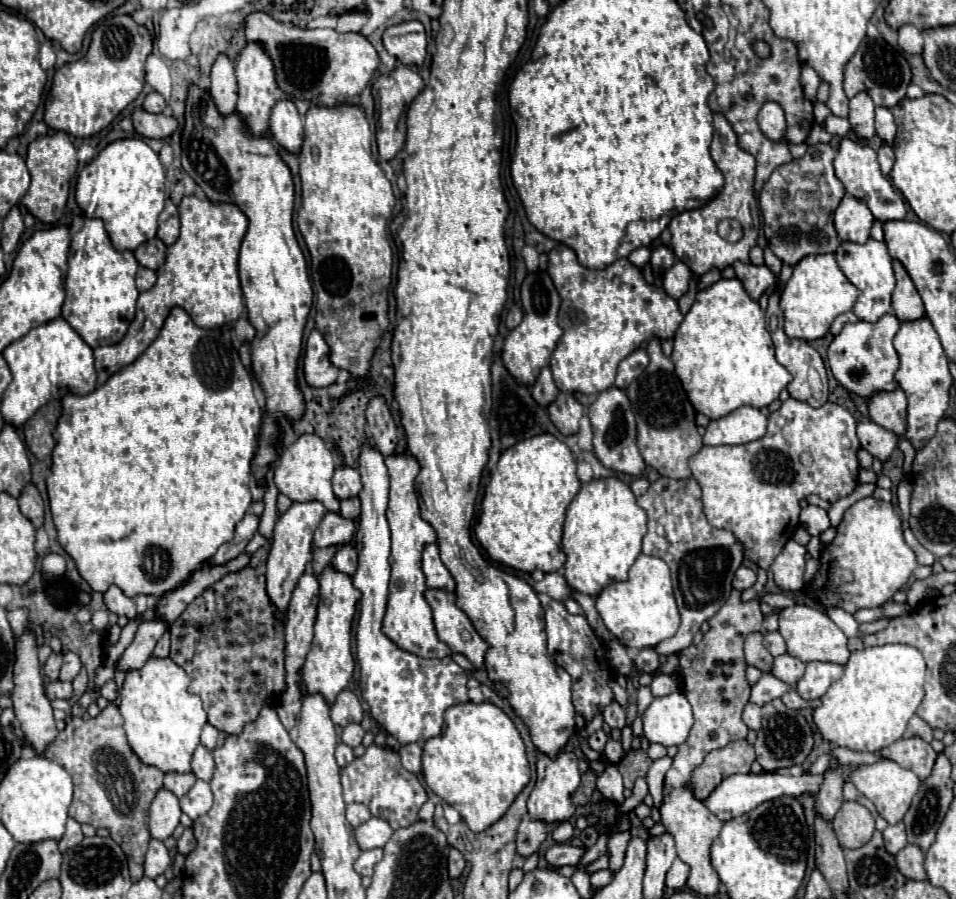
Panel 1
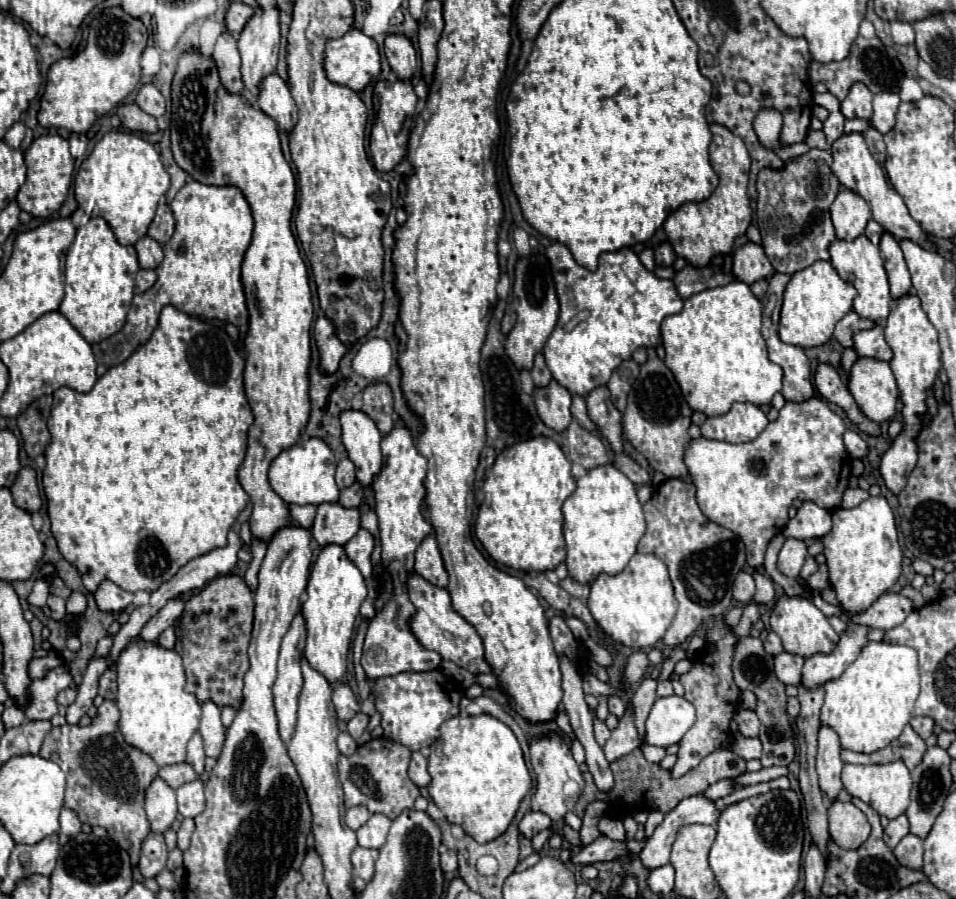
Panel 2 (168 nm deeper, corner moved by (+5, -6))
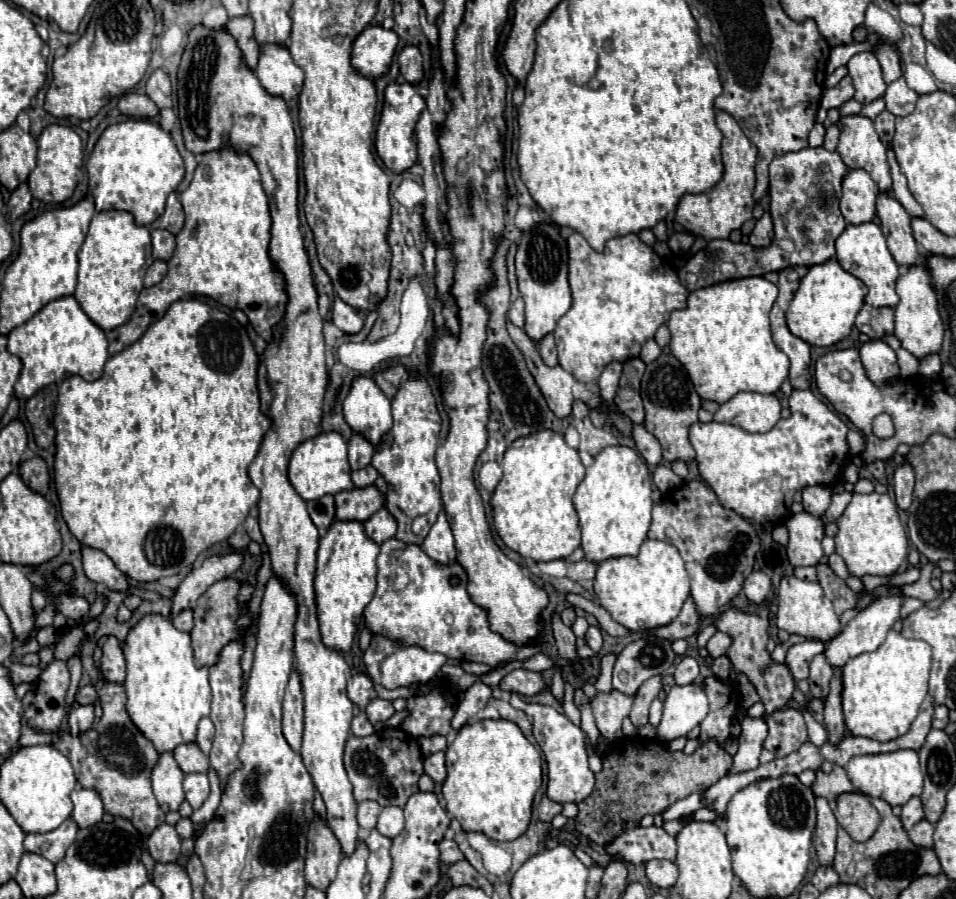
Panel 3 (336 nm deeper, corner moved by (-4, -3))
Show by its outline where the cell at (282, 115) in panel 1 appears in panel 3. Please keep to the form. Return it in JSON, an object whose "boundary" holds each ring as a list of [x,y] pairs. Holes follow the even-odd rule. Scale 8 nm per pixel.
{"boundary":[[[264,45],[260,49],[260,61],[256,67],[256,77],[260,79],[260,83],[264,85],[264,89],[274,95],[274,97],[282,97],[284,101],[292,101],[300,95],[302,89],[302,81],[304,81],[304,73],[302,69],[292,61],[292,55],[286,47],[280,45]]]}

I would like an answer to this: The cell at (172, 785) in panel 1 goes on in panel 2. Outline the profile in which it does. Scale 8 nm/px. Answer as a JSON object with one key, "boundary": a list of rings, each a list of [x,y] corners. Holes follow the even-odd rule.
{"boundary":[[[187,762],[163,766],[163,768],[159,768],[159,776],[161,776],[171,788],[179,788],[181,784],[187,784],[187,782],[193,782],[193,780],[199,778],[199,776],[195,774],[195,770],[191,768],[191,764],[187,764]]]}

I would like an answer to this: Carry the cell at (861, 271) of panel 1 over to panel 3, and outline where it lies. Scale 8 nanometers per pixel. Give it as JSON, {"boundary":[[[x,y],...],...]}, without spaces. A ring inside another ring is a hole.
{"boundary":[[[864,223],[864,225],[848,225],[842,235],[836,239],[836,259],[840,261],[842,269],[864,281],[868,287],[866,303],[872,307],[896,307],[898,295],[896,295],[896,277],[900,277],[900,269],[896,261],[892,259],[886,237],[882,235],[880,227],[876,223]]]}

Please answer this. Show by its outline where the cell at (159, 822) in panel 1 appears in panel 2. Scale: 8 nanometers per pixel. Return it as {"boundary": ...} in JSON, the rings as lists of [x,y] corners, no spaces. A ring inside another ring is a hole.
{"boundary":[[[159,776],[151,782],[145,794],[145,812],[151,824],[151,832],[165,832],[171,828],[177,816],[175,790]]]}

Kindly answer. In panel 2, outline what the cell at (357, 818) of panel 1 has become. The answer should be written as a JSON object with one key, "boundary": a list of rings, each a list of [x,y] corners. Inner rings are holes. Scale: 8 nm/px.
{"boundary":[[[355,806],[355,808],[347,808],[347,814],[345,814],[345,824],[351,828],[351,830],[359,830],[367,820],[371,818],[371,812],[363,806]]]}

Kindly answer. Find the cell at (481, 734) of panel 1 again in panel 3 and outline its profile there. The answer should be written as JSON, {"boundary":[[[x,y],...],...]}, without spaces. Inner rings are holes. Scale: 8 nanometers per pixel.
{"boundary":[[[484,719],[466,723],[462,729],[458,729],[446,749],[446,769],[448,777],[442,785],[446,811],[450,813],[450,817],[458,819],[464,831],[480,831],[494,841],[512,841],[526,831],[532,815],[530,811],[534,795],[542,785],[542,761],[536,747],[524,737],[516,723],[506,719]]]}

